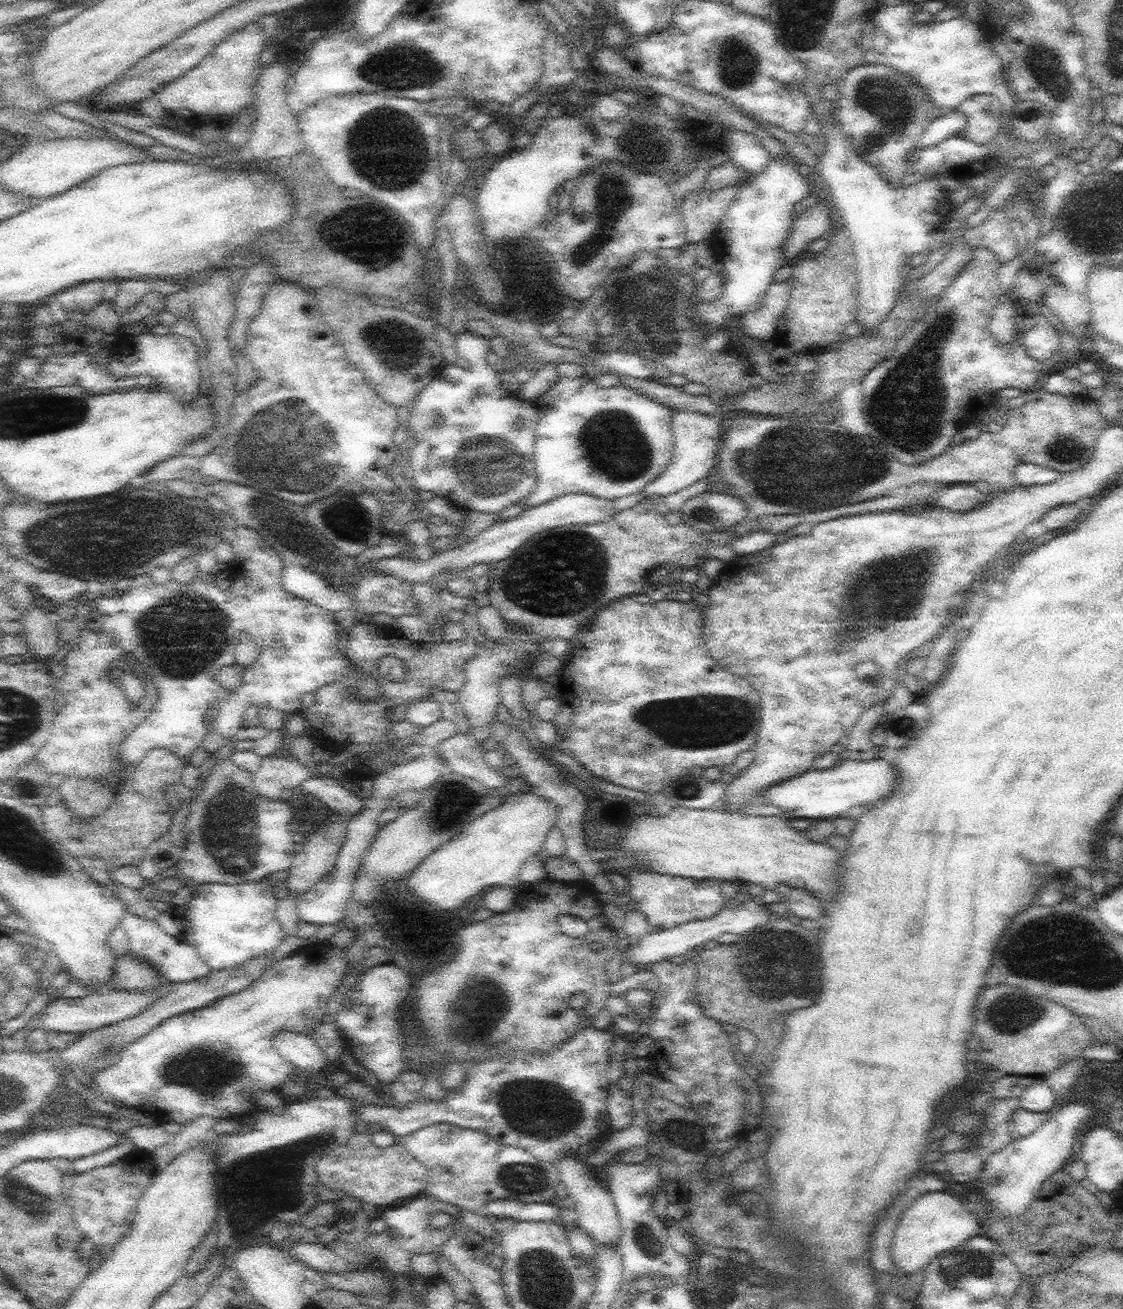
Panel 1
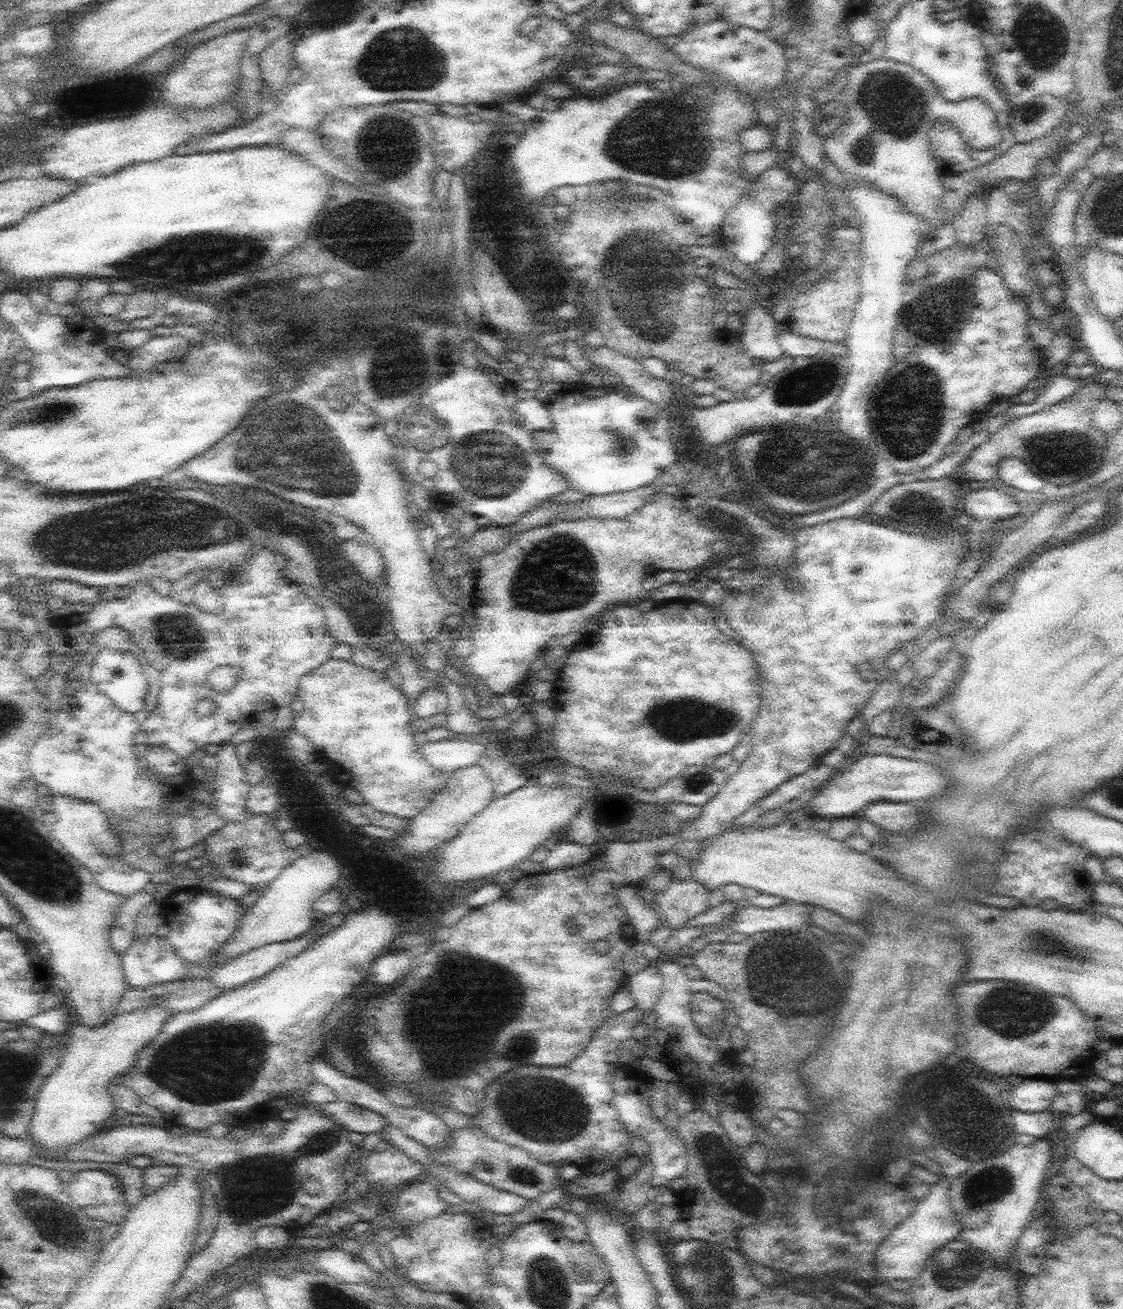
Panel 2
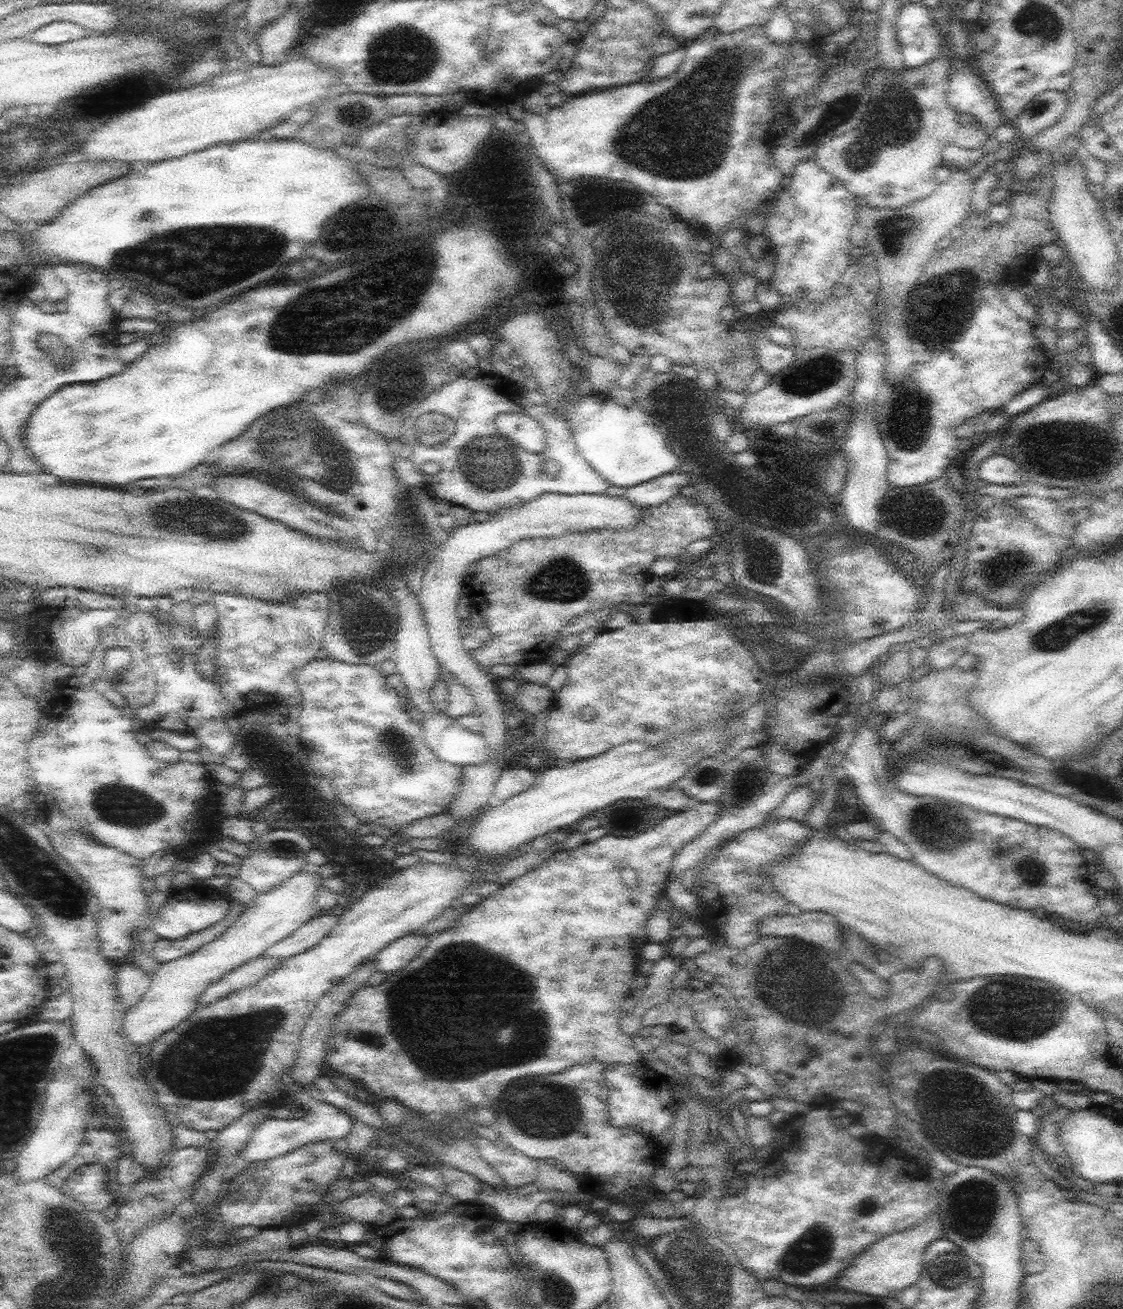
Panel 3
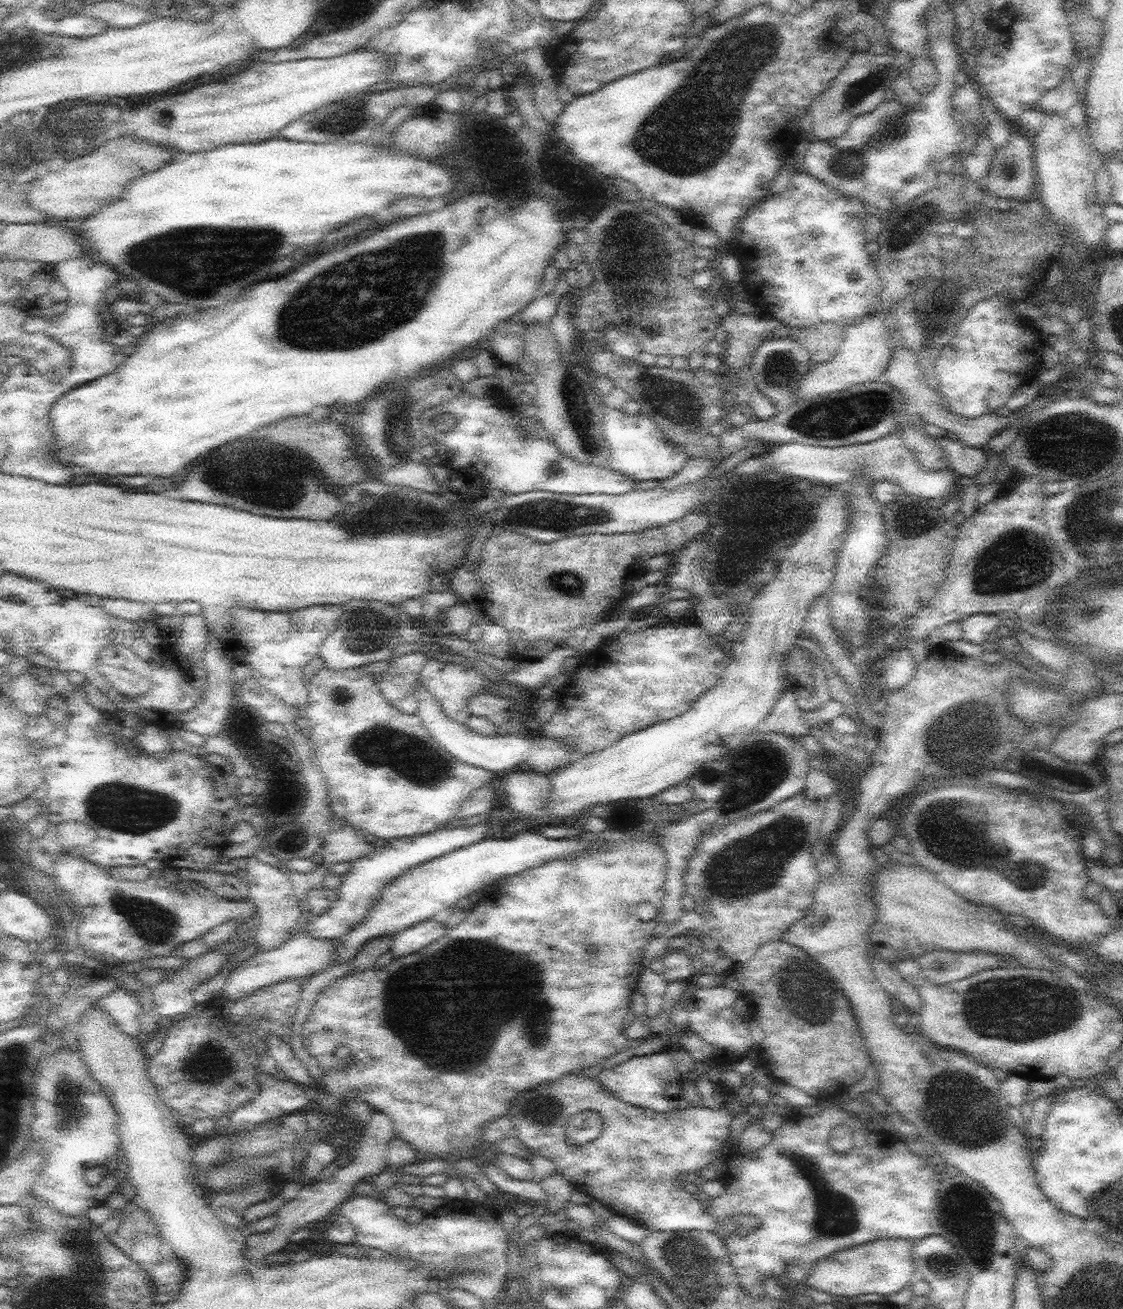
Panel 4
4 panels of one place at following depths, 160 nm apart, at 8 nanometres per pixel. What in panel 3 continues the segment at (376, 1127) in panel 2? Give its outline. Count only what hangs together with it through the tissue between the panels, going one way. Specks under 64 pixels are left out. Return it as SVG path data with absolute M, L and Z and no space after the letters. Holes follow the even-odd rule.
M325 1101L312 1102L310 1109L305 1109L306 1112L302 1118L290 1118L290 1120L275 1120L270 1118L263 1124L260 1124L252 1138L245 1144L245 1147L241 1150L238 1158L238 1162L241 1165L248 1166L253 1162L259 1162L259 1160L272 1160L292 1152L297 1148L307 1146L307 1144L314 1144L315 1142L326 1142L327 1140L340 1140L350 1134L350 1130L353 1127L353 1120L355 1116L344 1110L341 1110L337 1106Z

